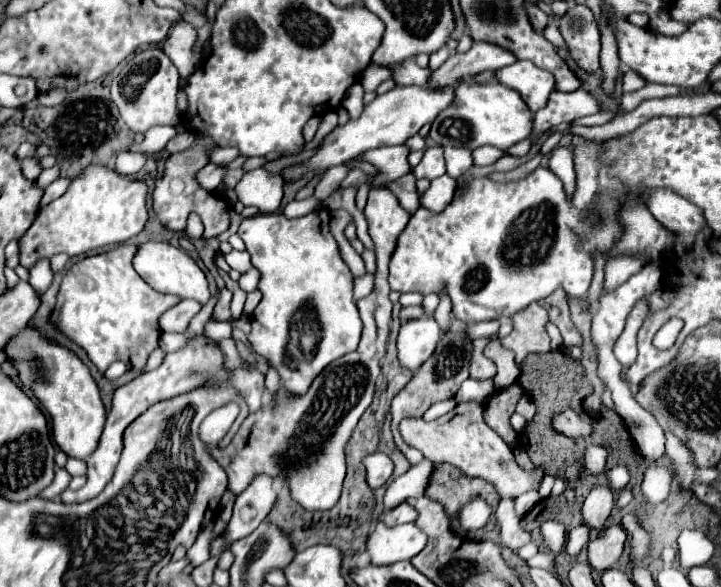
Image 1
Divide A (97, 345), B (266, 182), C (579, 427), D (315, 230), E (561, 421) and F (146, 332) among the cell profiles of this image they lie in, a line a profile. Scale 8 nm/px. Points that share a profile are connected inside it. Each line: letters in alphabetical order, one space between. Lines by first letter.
A F
B
C E
D

